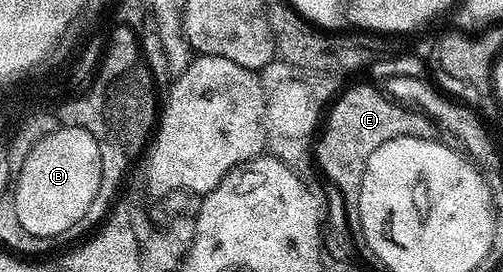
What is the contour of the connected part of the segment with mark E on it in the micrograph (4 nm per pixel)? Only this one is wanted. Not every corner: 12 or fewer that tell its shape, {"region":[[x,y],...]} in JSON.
{"region":[[367,83],[330,104],[313,147],[343,187],[359,241],[369,157],[397,137],[434,139],[429,116]]}

